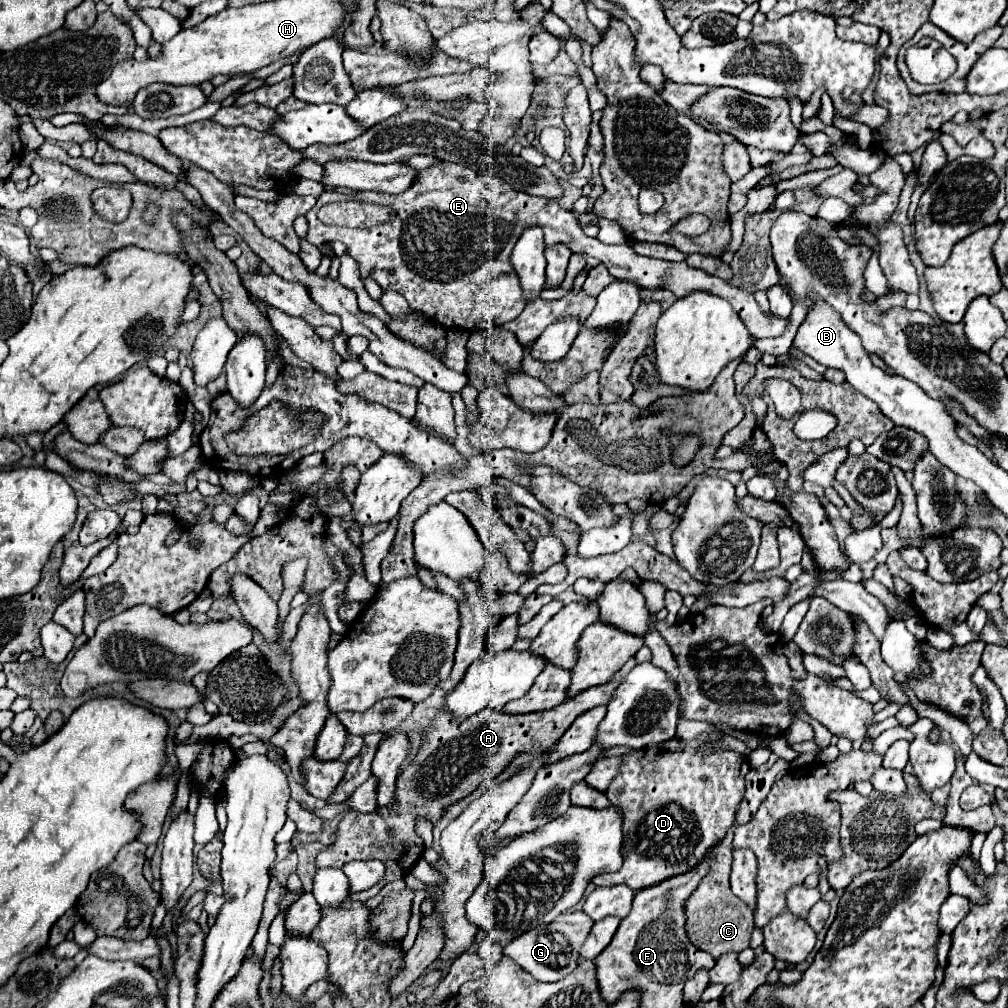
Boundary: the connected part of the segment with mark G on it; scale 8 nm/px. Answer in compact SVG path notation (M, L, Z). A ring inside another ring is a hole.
M584 910L564 912L554 922L544 924L540 928L532 928L530 932L524 932L524 936L518 936L516 940L512 940L504 948L504 954L510 956L514 962L518 962L538 982L558 982L576 968L580 958L580 948L588 938L592 926L594 926L594 920Z

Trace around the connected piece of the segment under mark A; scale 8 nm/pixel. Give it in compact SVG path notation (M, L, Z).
M614 678L608 684L588 688L580 692L580 696L564 700L548 712L530 712L528 716L508 716L506 712L484 708L476 716L456 724L456 720L448 720L448 716L440 712L436 720L432 720L432 728L428 728L424 734L426 742L422 744L420 752L402 768L398 776L394 812L388 808L380 808L372 814L348 810L340 822L334 844L318 854L318 868L342 868L352 860L382 860L388 866L388 880L378 882L370 890L352 894L352 900L374 898L386 882L402 878L422 856L424 842L414 832L416 816L426 816L434 822L448 804L468 796L480 782L498 776L516 754L532 750L536 742L540 744L538 750L552 746L552 742L556 742L582 712L596 706L606 706L618 684L620 680Z

